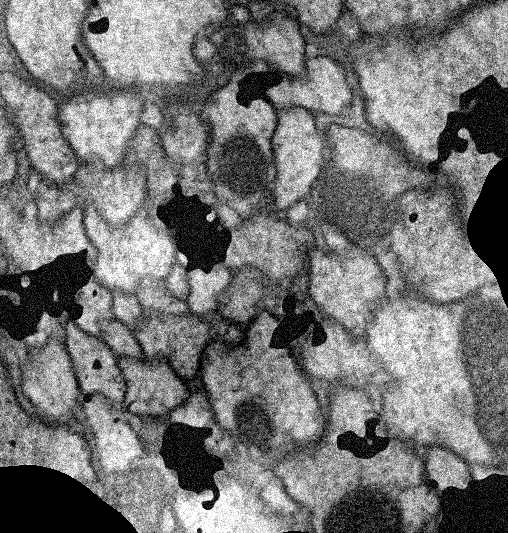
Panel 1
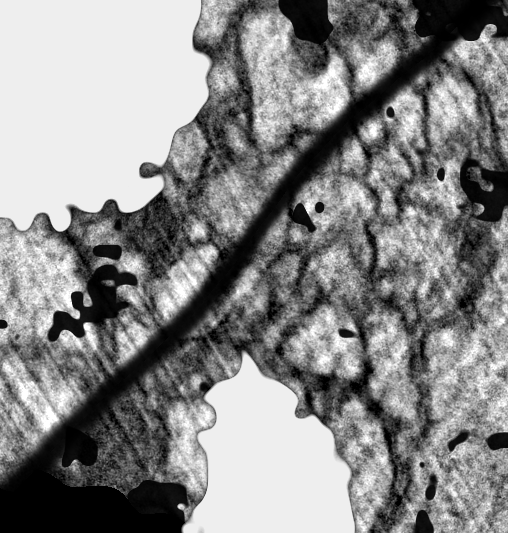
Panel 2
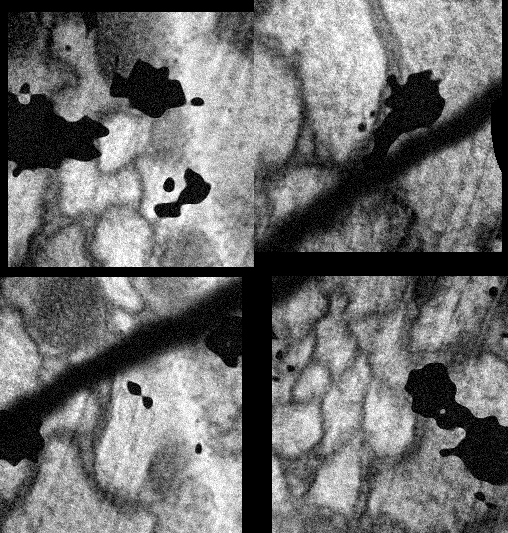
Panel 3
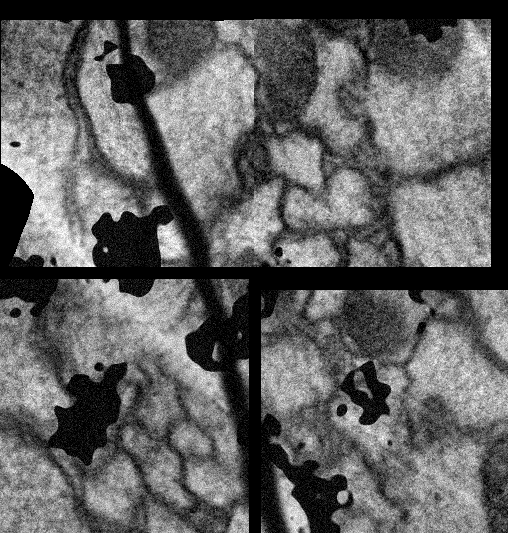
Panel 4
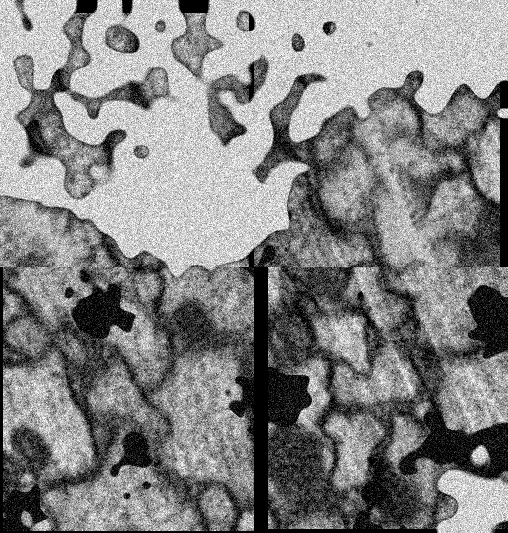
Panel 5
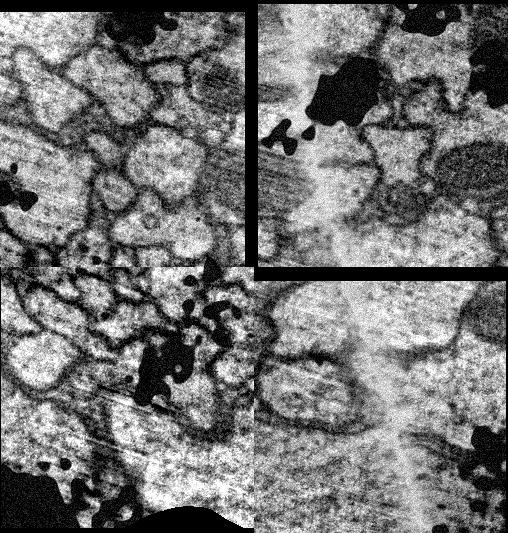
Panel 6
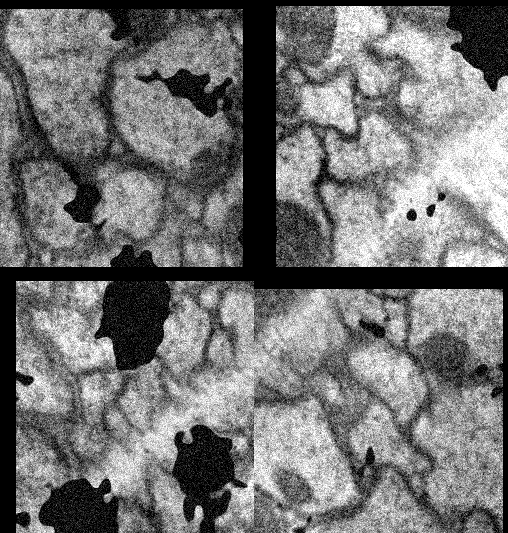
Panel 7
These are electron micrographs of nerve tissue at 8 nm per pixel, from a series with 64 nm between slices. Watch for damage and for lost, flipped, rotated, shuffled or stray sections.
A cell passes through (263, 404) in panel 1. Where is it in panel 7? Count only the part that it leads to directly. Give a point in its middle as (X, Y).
(287, 450)

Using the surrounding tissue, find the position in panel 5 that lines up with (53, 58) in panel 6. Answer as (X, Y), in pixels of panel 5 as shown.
(159, 404)

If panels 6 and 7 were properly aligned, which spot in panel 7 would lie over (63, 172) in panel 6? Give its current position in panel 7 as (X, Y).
(303, 425)

